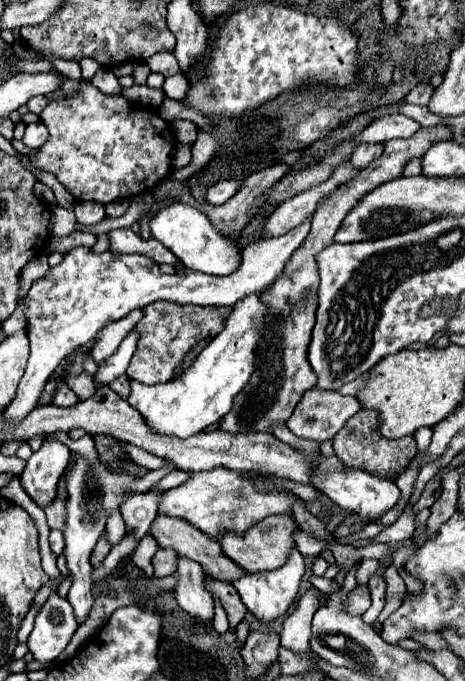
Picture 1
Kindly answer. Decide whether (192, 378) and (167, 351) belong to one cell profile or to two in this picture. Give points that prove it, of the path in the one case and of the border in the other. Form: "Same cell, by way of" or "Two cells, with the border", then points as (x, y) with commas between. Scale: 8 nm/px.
Two cells, with the border (131, 380), (140, 381), (141, 383), (146, 383), (147, 385), (156, 385), (159, 383), (168, 383), (173, 378)

